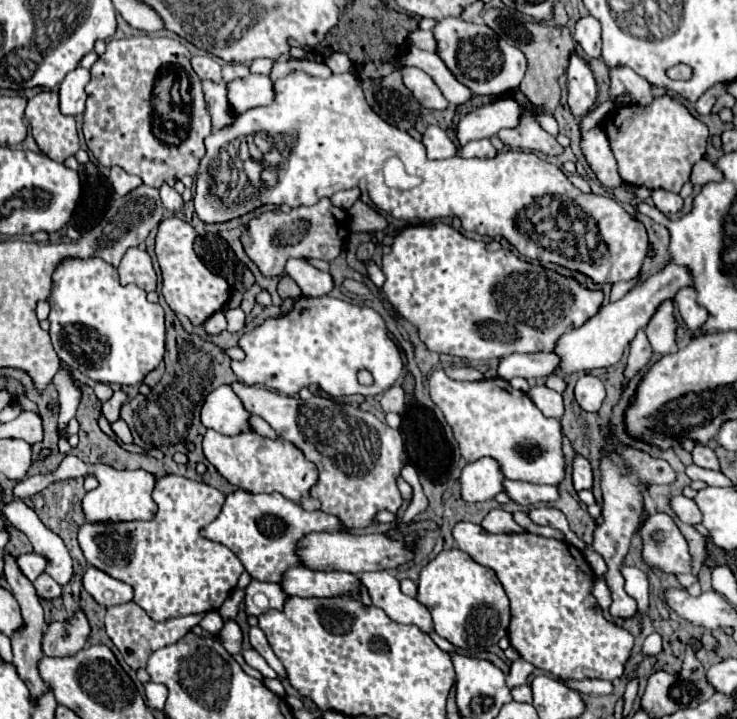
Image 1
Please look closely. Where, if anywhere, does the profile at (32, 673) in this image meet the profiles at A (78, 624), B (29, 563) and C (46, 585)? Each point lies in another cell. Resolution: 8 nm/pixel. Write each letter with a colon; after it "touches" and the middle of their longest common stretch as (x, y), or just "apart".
A: touches (41, 640)
B: touches (21, 571)
C: touches (35, 590)

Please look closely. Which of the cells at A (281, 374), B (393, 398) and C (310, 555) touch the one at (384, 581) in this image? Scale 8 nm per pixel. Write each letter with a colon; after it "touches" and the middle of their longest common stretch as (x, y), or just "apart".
A: apart
B: apart
C: touches (376, 570)

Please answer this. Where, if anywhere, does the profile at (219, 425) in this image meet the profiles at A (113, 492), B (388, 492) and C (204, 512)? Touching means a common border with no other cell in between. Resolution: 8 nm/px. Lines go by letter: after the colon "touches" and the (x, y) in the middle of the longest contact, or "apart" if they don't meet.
A: apart
B: touches (241, 401)
C: apart

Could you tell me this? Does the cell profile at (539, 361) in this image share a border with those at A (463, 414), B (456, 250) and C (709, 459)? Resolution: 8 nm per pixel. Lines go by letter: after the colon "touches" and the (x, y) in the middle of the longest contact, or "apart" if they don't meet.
A: touches (504, 378)
B: touches (524, 352)
C: apart

